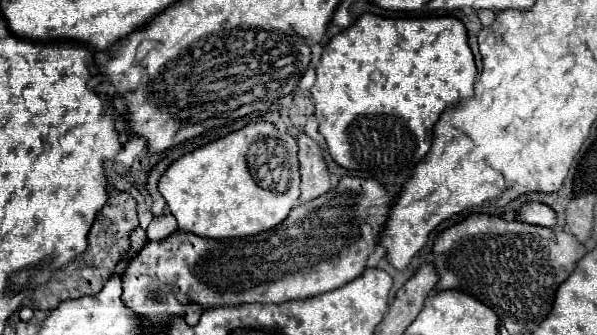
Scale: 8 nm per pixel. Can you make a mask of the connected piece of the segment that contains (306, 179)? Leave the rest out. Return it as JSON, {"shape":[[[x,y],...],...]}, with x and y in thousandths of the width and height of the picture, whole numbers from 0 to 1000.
{"shape":[[[501,400],[501,496],[504,496],[504,585],[501,609],[511,609],[524,591],[554,567],[548,490],[538,466],[538,442],[514,406]]]}

